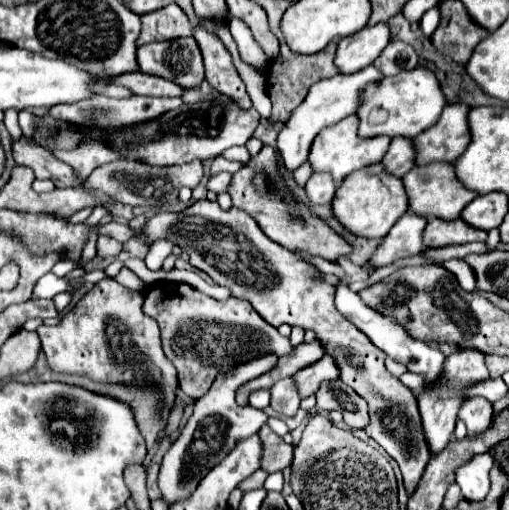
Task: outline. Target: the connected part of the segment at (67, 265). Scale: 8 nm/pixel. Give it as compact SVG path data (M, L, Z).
M80 259L59 261L52 268L52 272L55 273L58 277L64 277L66 274L76 269L79 263Z

